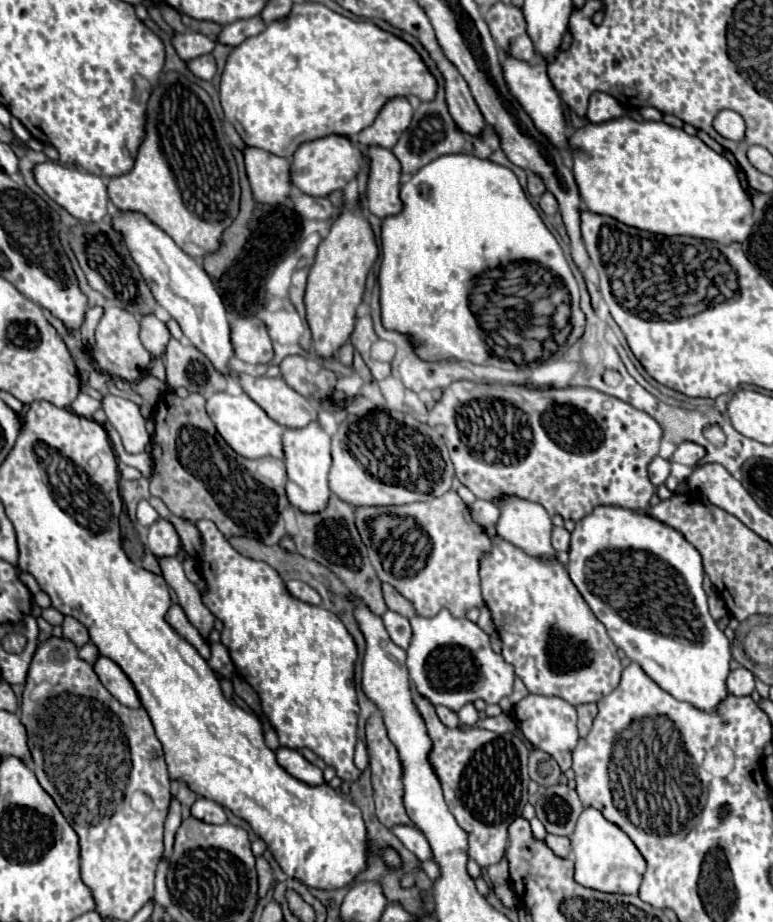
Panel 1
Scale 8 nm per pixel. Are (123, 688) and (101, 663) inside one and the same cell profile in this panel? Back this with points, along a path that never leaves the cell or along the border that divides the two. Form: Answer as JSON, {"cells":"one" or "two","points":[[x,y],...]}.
{"cells":"one","points":[[114,675]]}

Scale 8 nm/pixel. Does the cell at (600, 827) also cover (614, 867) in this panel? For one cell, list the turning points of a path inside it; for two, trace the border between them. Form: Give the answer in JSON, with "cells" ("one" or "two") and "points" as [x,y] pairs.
{"cells":"one","points":[[606,847]]}

